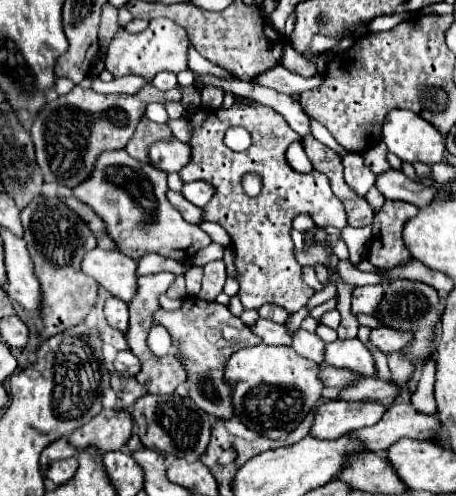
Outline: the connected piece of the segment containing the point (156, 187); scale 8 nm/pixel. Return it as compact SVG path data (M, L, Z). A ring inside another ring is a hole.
M104 150L98 154L90 176L72 188L72 196L88 204L104 220L106 232L114 240L116 248L132 260L140 260L142 256L154 252L164 258L188 262L212 240L206 232L188 224L178 214L178 210L166 200L166 190L164 172L134 160L126 150Z

